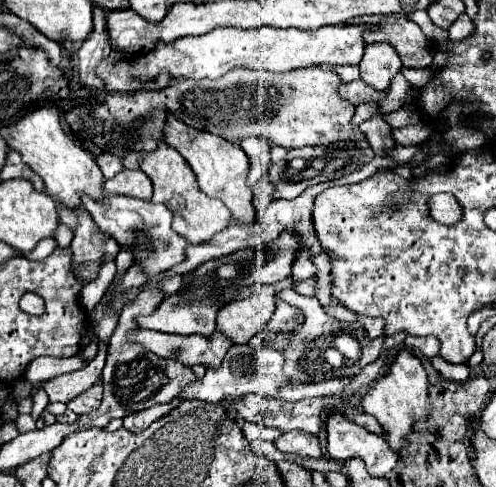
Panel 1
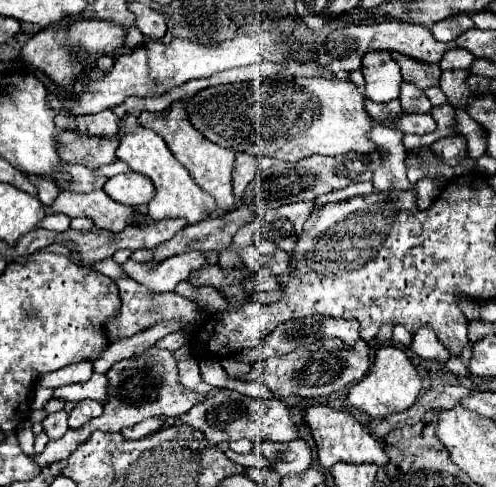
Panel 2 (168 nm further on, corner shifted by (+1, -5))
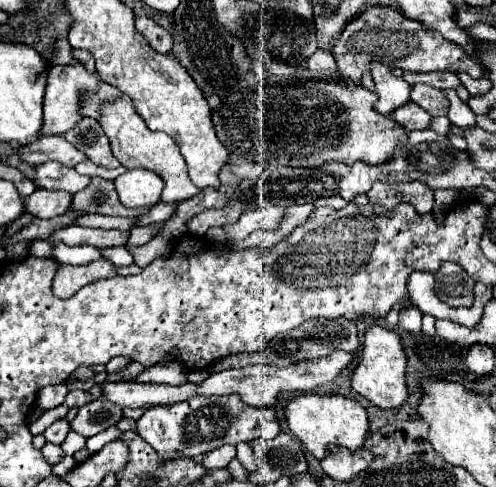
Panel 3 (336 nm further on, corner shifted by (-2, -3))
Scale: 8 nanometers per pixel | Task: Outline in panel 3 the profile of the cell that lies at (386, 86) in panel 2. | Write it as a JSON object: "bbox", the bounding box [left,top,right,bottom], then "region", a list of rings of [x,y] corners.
{"bbox":[371,62,411,116],"region":[[[373,62],[371,76],[375,80],[375,92],[379,94],[379,100],[375,102],[375,110],[379,114],[389,116],[395,108],[409,102],[411,86],[403,80],[403,72],[399,68],[389,68],[385,64]]]}

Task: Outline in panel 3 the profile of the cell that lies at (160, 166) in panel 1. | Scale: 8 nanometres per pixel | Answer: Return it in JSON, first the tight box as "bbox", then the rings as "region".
{"bbox":[99,98,201,204],"region":[[[123,98],[123,100],[117,100],[109,106],[103,106],[103,114],[101,114],[99,122],[101,122],[101,126],[103,126],[103,130],[111,142],[113,156],[125,168],[147,168],[147,170],[151,170],[163,178],[163,182],[165,182],[163,196],[161,196],[163,202],[179,204],[179,202],[189,200],[201,192],[201,188],[197,188],[191,182],[189,172],[187,172],[187,164],[181,158],[181,152],[179,152],[177,144],[171,140],[171,136],[167,136],[165,132],[147,130],[143,118],[137,114],[137,110],[129,98]]]}

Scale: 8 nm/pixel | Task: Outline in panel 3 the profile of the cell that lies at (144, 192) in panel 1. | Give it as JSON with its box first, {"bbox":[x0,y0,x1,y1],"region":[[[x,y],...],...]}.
{"bbox":[113,170,163,208],"region":[[[127,170],[113,180],[119,200],[127,208],[145,208],[159,202],[163,180],[151,170]]]}

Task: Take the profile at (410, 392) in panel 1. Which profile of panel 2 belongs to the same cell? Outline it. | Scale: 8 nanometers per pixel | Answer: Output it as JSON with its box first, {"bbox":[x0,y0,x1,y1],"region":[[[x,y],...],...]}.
{"bbox":[348,346,422,418],"region":[[[382,346],[376,350],[370,372],[350,388],[348,402],[372,418],[384,418],[408,410],[416,402],[420,390],[422,390],[422,380],[416,368],[412,366],[412,362],[408,360],[408,356],[396,346]]]}

